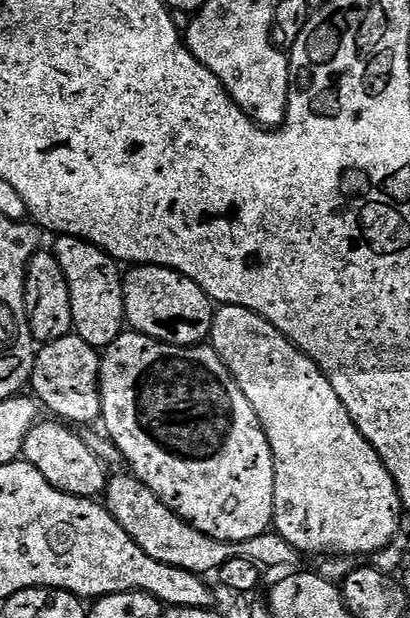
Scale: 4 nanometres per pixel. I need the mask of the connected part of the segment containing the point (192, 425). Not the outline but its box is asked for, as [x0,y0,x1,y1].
[100,330,274,544]

